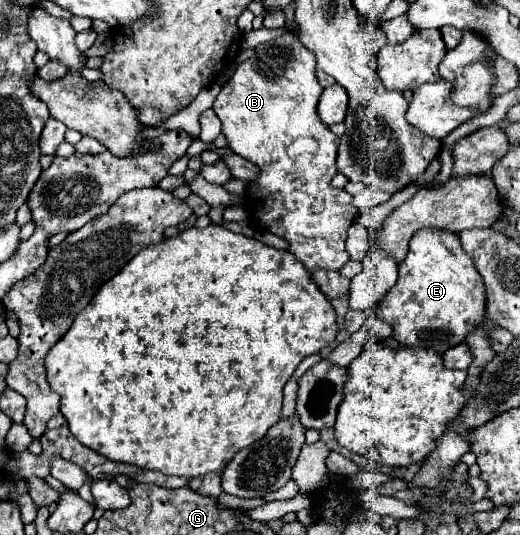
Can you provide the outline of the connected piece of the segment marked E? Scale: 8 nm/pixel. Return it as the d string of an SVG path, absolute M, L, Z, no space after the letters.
M419 229L409 241L405 259L399 263L397 283L377 303L377 315L393 327L393 337L409 347L423 347L445 353L449 347L463 343L471 329L481 325L485 317L485 285L471 257L467 257L463 251L459 235L445 229Z

